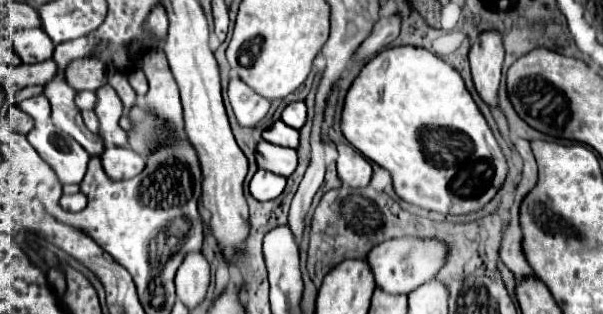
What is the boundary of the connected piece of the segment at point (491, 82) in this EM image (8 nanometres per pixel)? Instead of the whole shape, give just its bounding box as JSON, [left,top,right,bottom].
[469,30,503,106]

